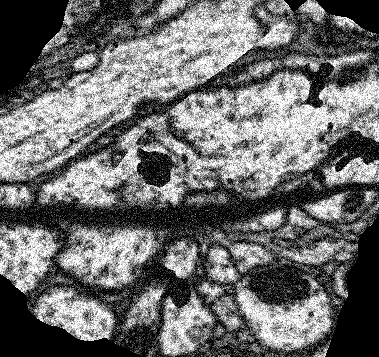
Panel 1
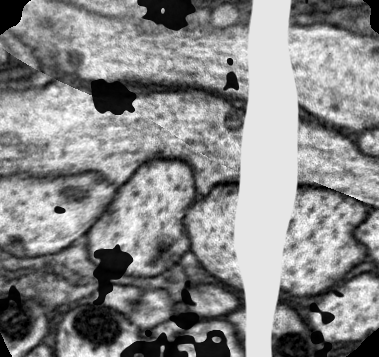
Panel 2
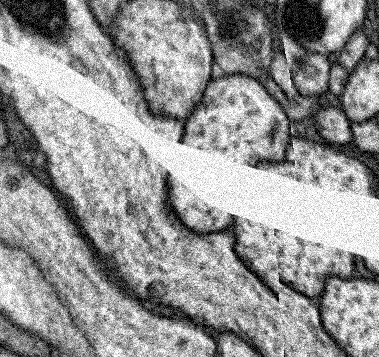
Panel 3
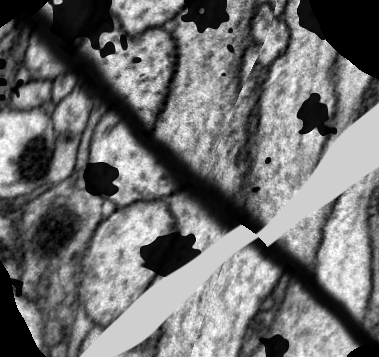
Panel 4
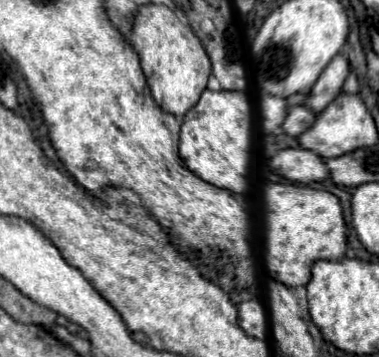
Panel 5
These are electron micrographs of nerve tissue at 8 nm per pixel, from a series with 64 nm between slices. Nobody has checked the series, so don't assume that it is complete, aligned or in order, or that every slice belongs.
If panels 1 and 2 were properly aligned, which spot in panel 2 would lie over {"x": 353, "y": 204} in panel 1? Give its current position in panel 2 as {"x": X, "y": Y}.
{"x": 16, "y": 243}

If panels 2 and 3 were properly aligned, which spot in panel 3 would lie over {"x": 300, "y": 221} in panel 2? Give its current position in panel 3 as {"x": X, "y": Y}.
{"x": 282, "y": 240}

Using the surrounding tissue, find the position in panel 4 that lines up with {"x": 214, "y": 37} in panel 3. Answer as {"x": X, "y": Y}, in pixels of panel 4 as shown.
{"x": 79, "y": 237}

